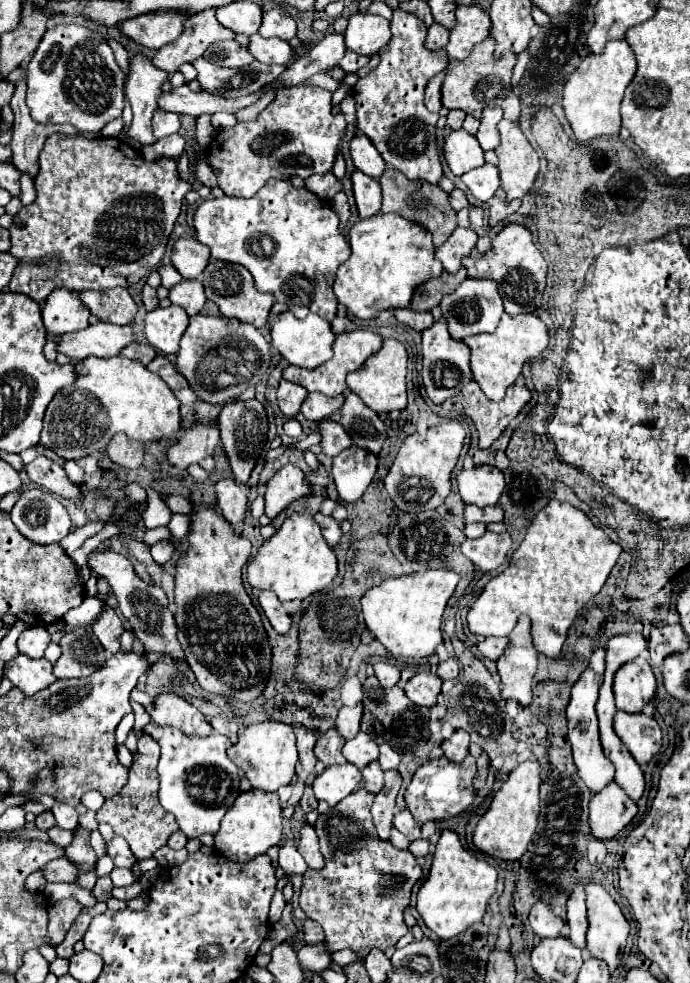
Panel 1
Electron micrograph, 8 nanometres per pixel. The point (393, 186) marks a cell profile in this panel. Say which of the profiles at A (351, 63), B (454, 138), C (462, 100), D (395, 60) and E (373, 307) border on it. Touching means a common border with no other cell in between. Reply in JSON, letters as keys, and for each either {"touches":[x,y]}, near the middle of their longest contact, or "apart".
{"A":"apart","B":"apart","C":"apart","D":{"touches":[410,178]},"E":{"touches":[403,216]}}

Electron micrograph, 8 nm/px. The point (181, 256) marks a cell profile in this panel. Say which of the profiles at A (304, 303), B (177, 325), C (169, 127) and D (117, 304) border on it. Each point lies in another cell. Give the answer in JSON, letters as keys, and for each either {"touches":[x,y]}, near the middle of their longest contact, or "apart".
{"A":{"touches":[204,245]},"B":"apart","C":"apart","D":"apart"}

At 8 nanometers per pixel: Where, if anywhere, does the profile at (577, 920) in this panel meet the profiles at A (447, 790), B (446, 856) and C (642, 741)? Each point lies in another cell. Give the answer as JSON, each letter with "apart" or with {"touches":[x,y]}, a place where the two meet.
{"A":"apart","B":"apart","C":"apart"}

